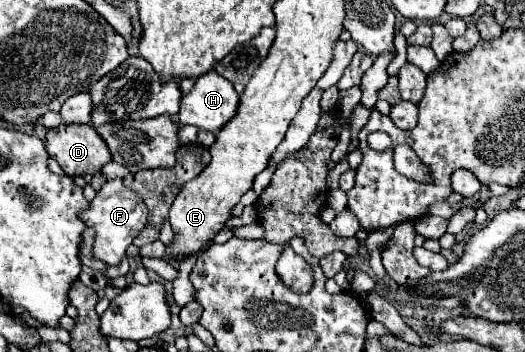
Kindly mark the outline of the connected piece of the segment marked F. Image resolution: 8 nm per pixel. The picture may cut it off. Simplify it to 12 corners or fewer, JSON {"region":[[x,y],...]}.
{"region":[[120,178],[78,216],[96,232],[92,254],[108,266],[144,228],[148,210]]}

